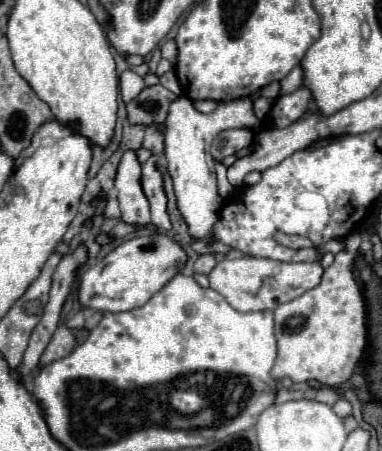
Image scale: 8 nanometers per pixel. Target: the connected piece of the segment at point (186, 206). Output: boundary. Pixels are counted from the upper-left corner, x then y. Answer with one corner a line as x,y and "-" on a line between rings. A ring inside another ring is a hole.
185,95
171,101
169,115
165,119
165,159
167,159
167,171
173,179
173,187
177,193
179,211
185,217
185,223
189,225
189,231
193,239
205,237
207,231
215,225
219,219
219,211
223,205
223,199
217,193
217,179
215,179
215,163
211,157
211,141
217,133
231,129
231,127
257,127
259,119
253,113
253,101
249,97
233,99
221,103
217,107
217,113
199,113
193,105
193,101

